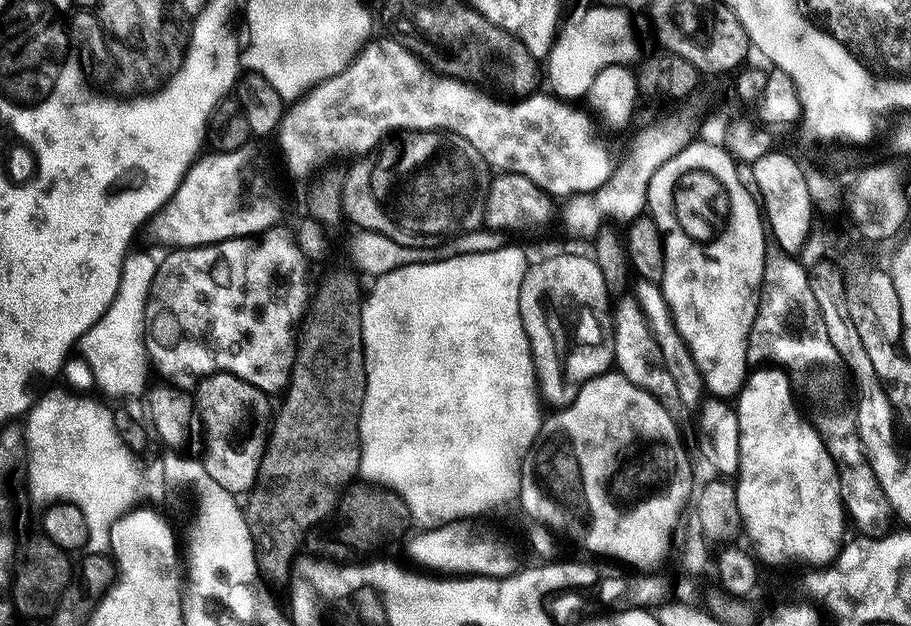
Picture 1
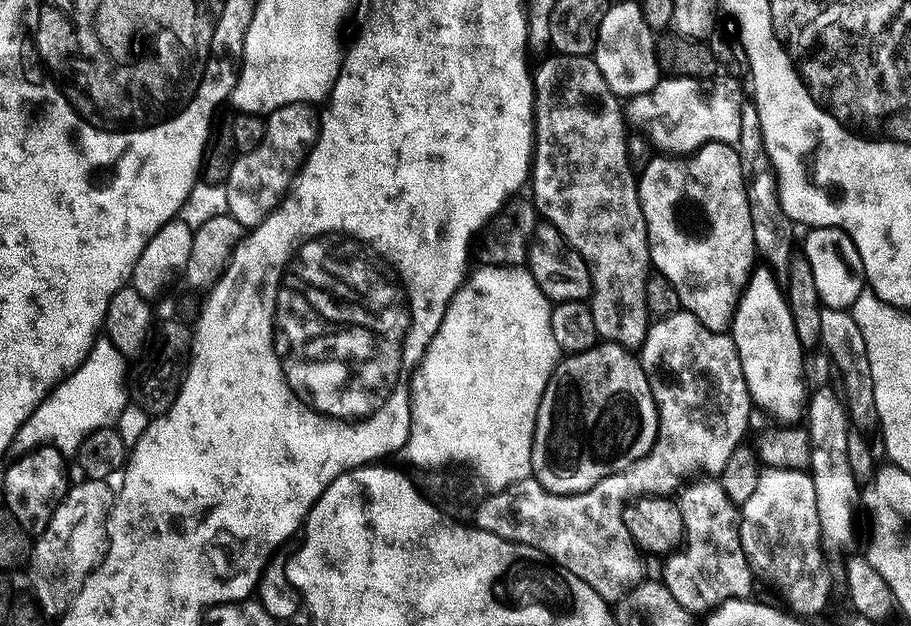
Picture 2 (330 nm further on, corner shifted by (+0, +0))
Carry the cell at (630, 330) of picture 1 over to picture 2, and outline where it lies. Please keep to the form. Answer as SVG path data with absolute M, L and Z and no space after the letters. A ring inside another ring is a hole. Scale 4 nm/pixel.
M591 55L550 56L537 68L535 65L532 72L534 155L530 163L530 199L537 213L560 231L568 247L580 254L590 270L590 307L597 337L609 344L639 350L650 323L646 306L650 261L638 180L630 161L628 136L624 132L626 118L622 113L622 100L606 86L606 78L602 78L602 70L598 70Z

